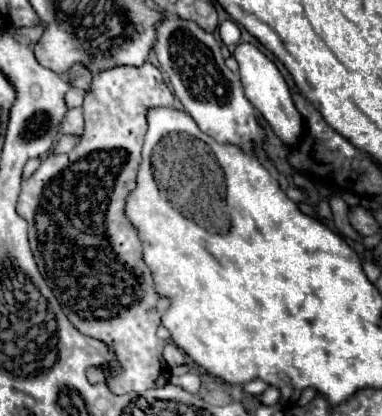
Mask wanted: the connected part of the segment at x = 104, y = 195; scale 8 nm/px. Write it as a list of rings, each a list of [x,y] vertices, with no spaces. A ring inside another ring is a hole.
[[[144,62],[144,66],[140,68],[134,68],[134,66],[114,66],[110,70],[102,70],[100,74],[96,74],[92,78],[92,86],[90,86],[90,92],[86,92],[86,98],[84,98],[84,120],[86,120],[86,130],[80,138],[80,142],[74,146],[74,150],[70,150],[68,154],[58,154],[58,156],[48,156],[36,174],[32,174],[28,180],[22,182],[22,192],[20,192],[20,200],[18,200],[18,208],[16,212],[28,222],[28,238],[30,238],[30,248],[34,252],[34,258],[36,258],[36,264],[38,264],[38,270],[40,274],[44,276],[46,284],[50,286],[50,290],[54,292],[54,296],[58,298],[60,302],[60,308],[62,312],[68,316],[68,320],[76,326],[76,330],[80,330],[84,336],[90,336],[90,338],[96,338],[104,344],[108,344],[108,348],[114,352],[114,360],[116,364],[112,364],[110,368],[112,370],[120,370],[122,374],[110,374],[106,372],[106,368],[102,366],[92,366],[88,368],[86,376],[90,380],[90,384],[100,384],[104,382],[114,394],[122,396],[122,394],[128,394],[128,392],[144,392],[148,388],[156,388],[160,384],[166,382],[168,376],[162,376],[162,348],[164,348],[164,340],[160,340],[156,336],[156,330],[160,326],[160,316],[162,312],[168,308],[168,300],[166,298],[160,298],[156,292],[154,292],[154,282],[152,282],[152,274],[150,274],[150,268],[142,262],[142,242],[138,238],[138,232],[136,228],[126,220],[124,216],[124,198],[126,194],[134,188],[134,176],[136,176],[136,170],[140,166],[140,150],[142,150],[142,142],[144,142],[144,134],[146,134],[146,110],[152,108],[152,106],[174,106],[174,96],[170,92],[170,88],[166,86],[160,70],[152,64],[152,62]]]

